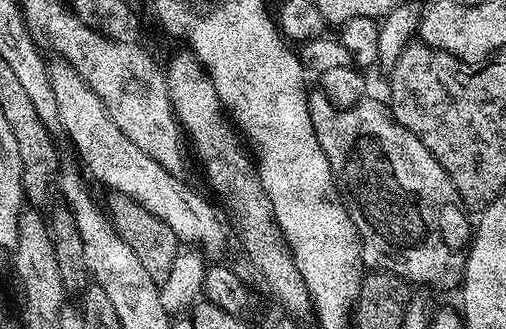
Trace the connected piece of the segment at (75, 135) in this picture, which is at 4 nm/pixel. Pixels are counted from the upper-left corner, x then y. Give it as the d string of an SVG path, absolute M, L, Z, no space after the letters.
M61 60L54 61L49 63L49 71L52 91L56 96L56 107L59 112L60 130L62 134L66 133L70 137L71 142L78 149L89 175L97 179L106 179L106 182L110 181L116 194L128 196L131 203L142 206L157 218L164 220L168 224L168 228L172 228L172 232L176 232L179 243L193 244L210 256L216 253L226 242L226 230L222 227L217 212L196 191L189 190L181 182L183 179L179 175L170 174L160 164L156 164L156 160L152 160L152 156L144 156L144 152L140 152L140 148L136 148L136 144L132 144L132 140L128 140L128 136L124 136L124 132L120 132L120 128L116 128L116 124L112 124L112 116L106 114L106 106L100 100L100 96L96 96L96 92L92 92L90 85L83 80L80 72L76 72L76 68L72 64Z

